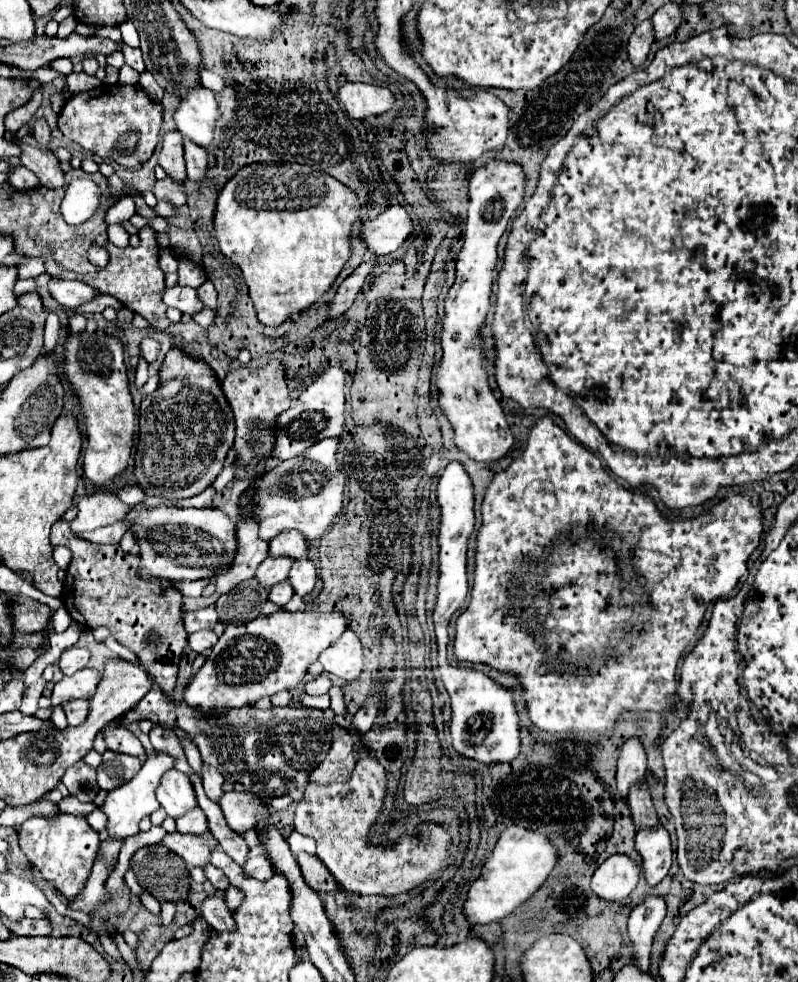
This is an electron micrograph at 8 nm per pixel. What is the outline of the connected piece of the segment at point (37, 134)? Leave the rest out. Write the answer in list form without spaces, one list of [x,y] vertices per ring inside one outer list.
[[[38,118],[38,120],[34,122],[34,138],[36,138],[42,146],[48,146],[48,142],[50,142],[50,128],[48,128],[48,124],[46,124],[44,118]]]

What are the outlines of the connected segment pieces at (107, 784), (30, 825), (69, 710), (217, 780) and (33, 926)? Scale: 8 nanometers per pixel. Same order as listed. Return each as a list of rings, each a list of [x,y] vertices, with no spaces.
[[[106,750],[102,754],[102,764],[98,766],[98,786],[102,790],[112,790],[116,786],[120,786],[122,782],[128,782],[136,776],[136,772],[140,770],[142,762],[134,756],[126,756],[126,754],[116,754]]]
[[[56,814],[52,818],[32,816],[20,826],[18,836],[22,852],[42,872],[46,880],[52,880],[56,884],[62,896],[76,898],[84,890],[86,878],[90,876],[100,846],[98,832],[90,828],[84,816],[72,816],[72,814]]]
[[[72,700],[72,702],[64,704],[62,710],[66,712],[68,726],[78,726],[80,722],[84,722],[84,718],[88,714],[88,700]]]
[[[202,764],[202,784],[204,784],[204,790],[206,790],[208,798],[214,800],[214,802],[218,802],[220,796],[222,796],[224,776],[216,768],[212,768],[208,764]]]
[[[2,914],[2,922],[8,924],[10,932],[14,936],[46,936],[52,934],[52,924],[48,924],[48,920],[24,920],[24,922],[8,922]]]

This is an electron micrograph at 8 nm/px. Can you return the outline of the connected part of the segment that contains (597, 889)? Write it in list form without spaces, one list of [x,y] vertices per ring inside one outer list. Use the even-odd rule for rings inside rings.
[[[616,854],[610,856],[592,876],[592,892],[606,900],[606,902],[620,902],[624,900],[638,884],[640,868],[628,856]]]

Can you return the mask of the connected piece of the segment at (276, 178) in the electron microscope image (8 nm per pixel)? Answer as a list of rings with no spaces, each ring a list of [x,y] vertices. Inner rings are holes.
[[[254,162],[244,166],[224,184],[214,210],[216,240],[222,254],[240,266],[262,324],[278,326],[328,292],[350,258],[348,232],[358,218],[358,212],[358,196],[348,186],[322,170],[308,170],[308,166],[300,164]]]

